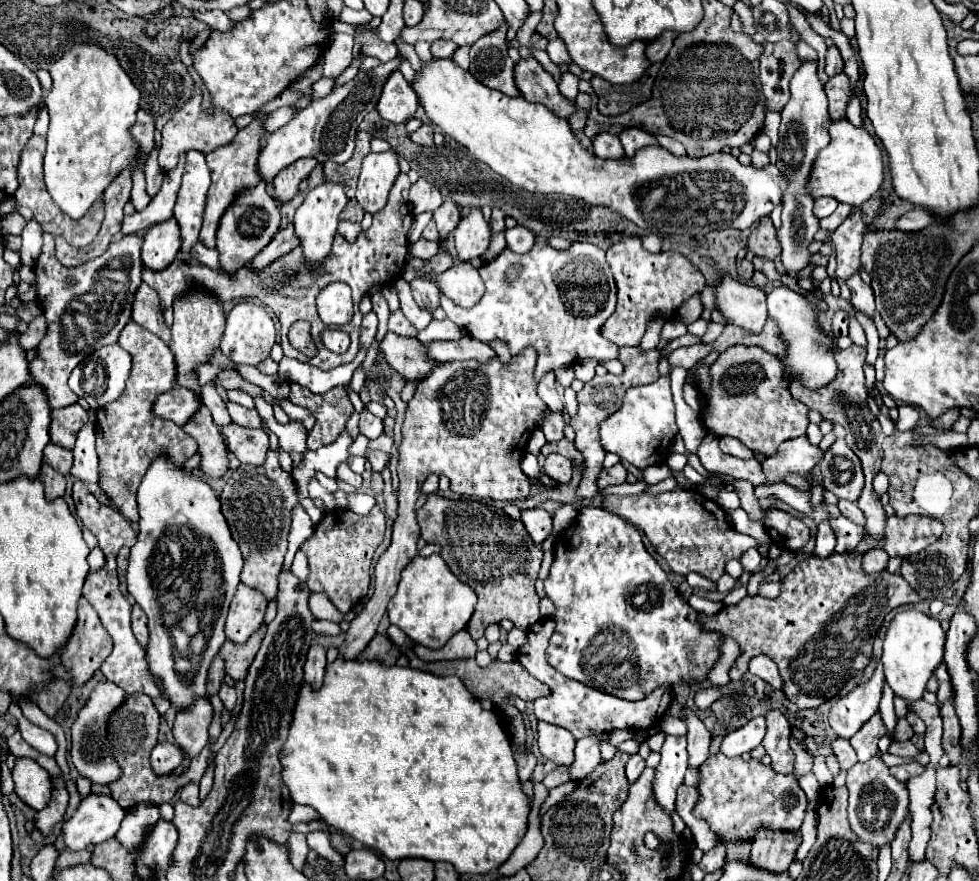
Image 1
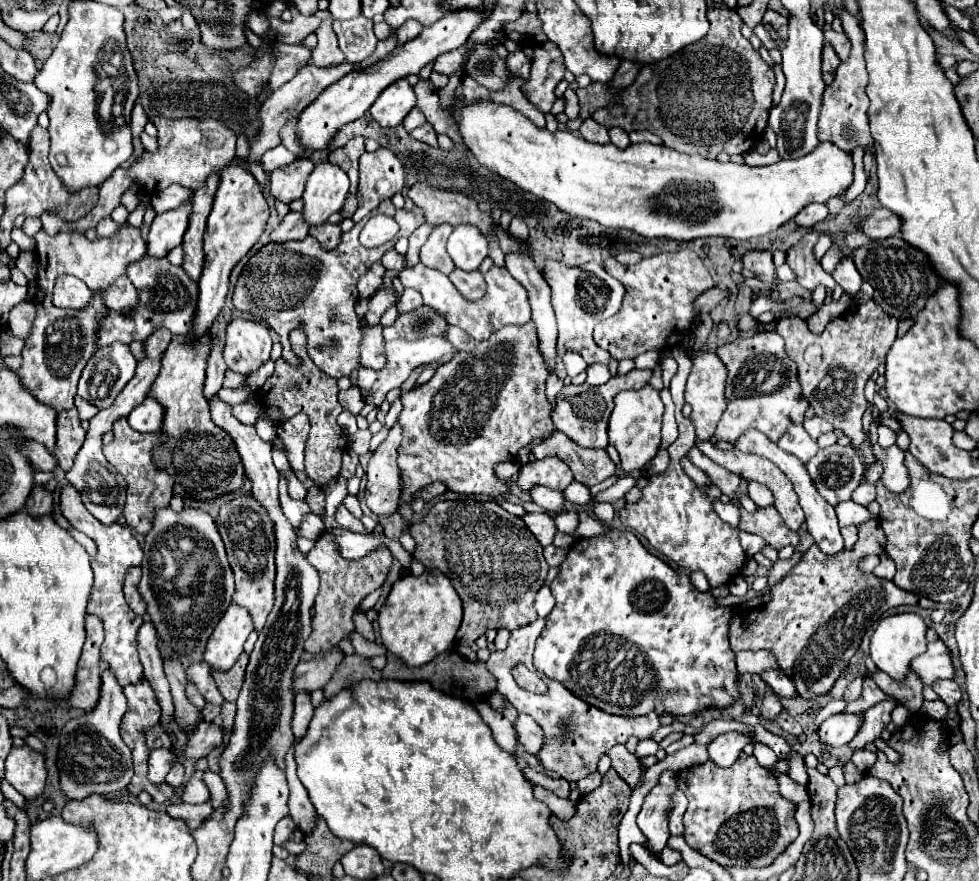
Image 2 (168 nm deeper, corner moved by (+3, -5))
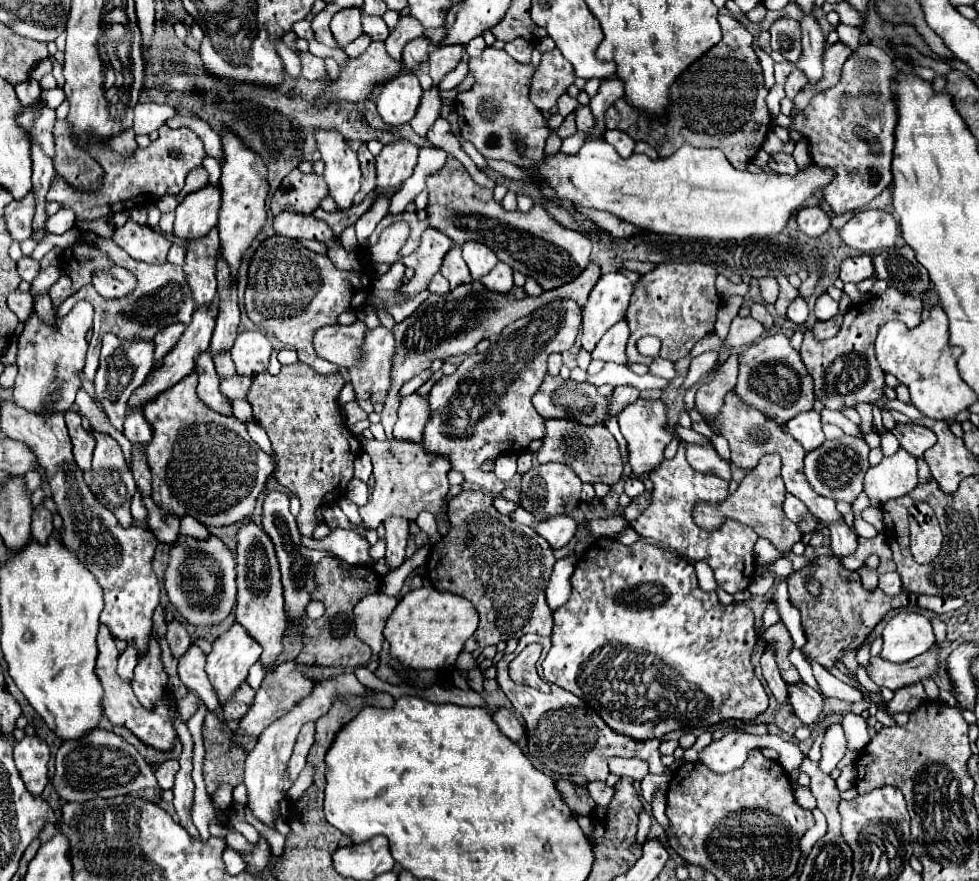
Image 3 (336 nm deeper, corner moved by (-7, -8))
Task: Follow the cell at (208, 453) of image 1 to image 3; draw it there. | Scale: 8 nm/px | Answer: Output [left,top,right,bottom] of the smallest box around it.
[144,373,274,527]

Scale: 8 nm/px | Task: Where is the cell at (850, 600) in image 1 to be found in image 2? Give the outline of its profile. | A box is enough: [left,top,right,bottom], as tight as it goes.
[730,520,922,698]

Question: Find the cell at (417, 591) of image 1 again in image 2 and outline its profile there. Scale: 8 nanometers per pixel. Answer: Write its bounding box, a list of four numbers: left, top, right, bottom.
[380,572,462,668]

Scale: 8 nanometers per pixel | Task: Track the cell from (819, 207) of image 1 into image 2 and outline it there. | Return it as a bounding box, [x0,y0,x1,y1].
[794,204,828,228]

